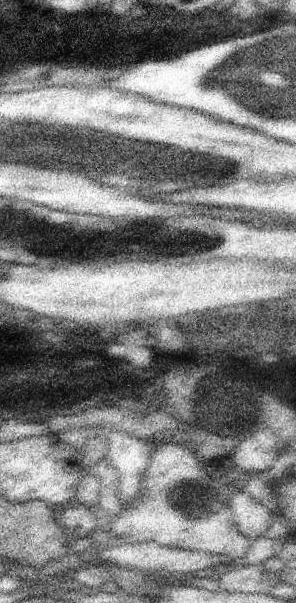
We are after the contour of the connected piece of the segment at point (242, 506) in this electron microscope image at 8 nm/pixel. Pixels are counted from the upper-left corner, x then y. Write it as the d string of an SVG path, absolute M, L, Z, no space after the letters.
M236 487L234 497L230 499L230 511L240 533L252 539L252 543L258 537L264 537L268 527L272 525L272 513L262 503L254 501L248 493L238 491Z

